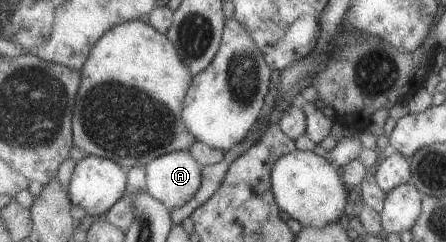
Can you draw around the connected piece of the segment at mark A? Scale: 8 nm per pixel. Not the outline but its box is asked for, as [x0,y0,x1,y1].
[147,150,204,210]

